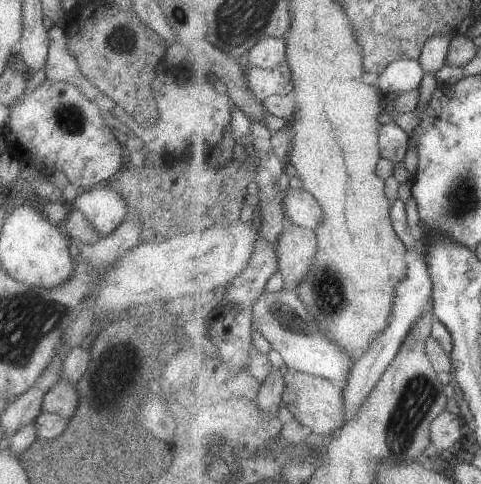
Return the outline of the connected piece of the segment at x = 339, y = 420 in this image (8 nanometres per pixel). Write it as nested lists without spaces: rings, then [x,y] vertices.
[[[289,370],[286,376],[287,383],[296,389],[295,404],[290,405],[290,411],[295,420],[308,426],[312,431],[329,437],[329,435],[338,435],[345,425],[347,417],[347,401],[345,401],[344,388],[338,387],[330,379],[303,373],[301,371]]]

